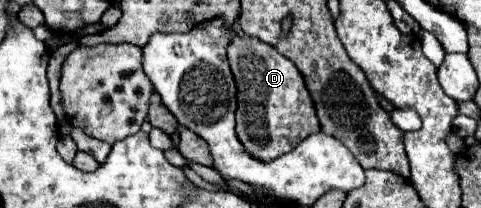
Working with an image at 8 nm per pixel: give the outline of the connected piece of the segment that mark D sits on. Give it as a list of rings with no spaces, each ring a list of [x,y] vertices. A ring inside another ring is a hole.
[[[239,32],[229,42],[227,60],[229,60],[231,72],[233,72],[235,84],[237,84],[237,102],[239,102],[239,106],[237,106],[237,136],[251,156],[255,156],[259,160],[283,156],[289,150],[293,150],[301,140],[305,140],[309,134],[321,130],[301,72],[283,54],[279,54],[271,44],[265,44],[253,36]]]

